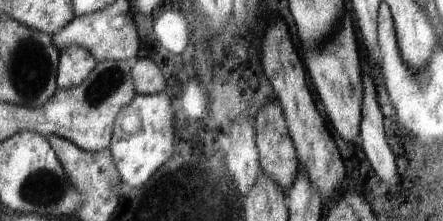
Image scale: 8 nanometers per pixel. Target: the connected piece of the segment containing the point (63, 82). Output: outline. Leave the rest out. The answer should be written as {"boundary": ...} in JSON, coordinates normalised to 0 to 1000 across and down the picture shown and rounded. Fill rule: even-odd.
{"boundary":[[[160,204],[133,240],[133,348],[126,367],[133,398],[178,389],[223,290],[212,244],[190,208]]]}

